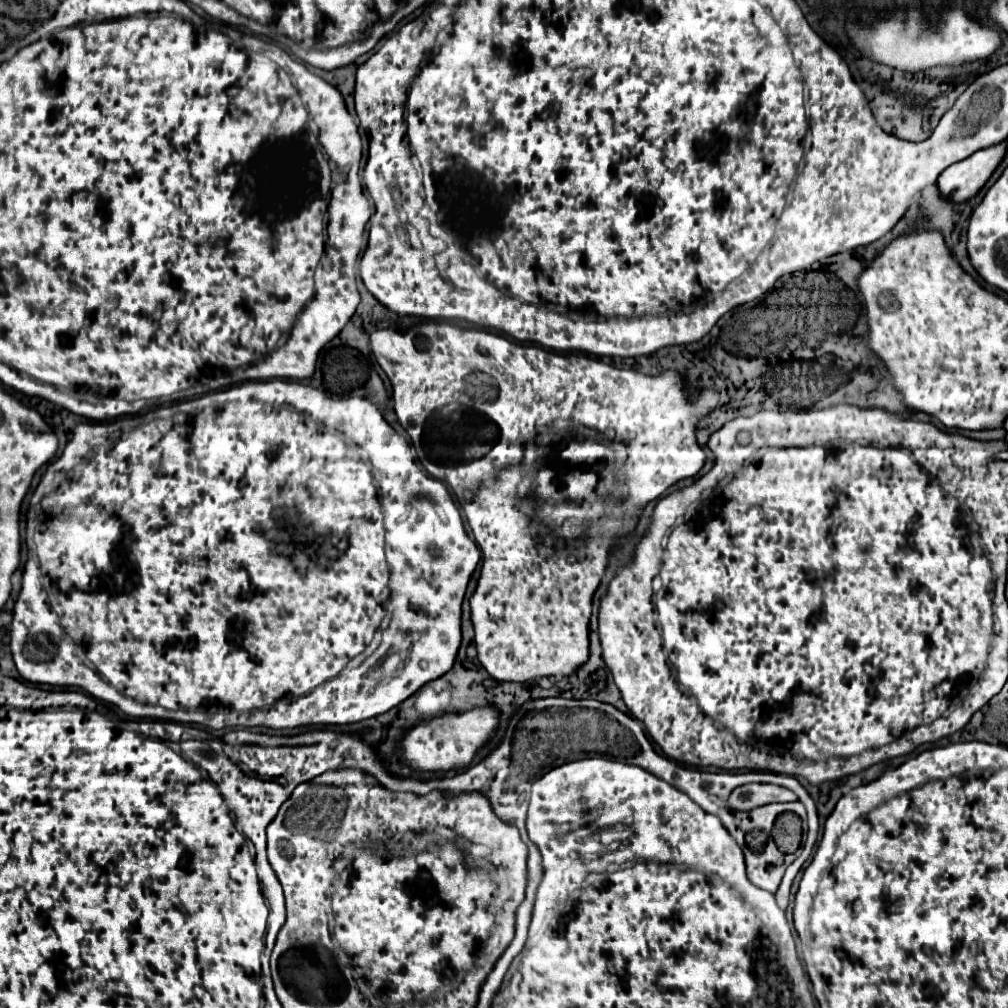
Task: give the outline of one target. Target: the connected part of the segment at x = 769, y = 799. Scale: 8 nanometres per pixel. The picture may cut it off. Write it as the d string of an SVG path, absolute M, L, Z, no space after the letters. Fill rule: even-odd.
M748 783L744 787L736 787L732 791L732 797L728 797L728 805L738 811L750 811L760 805L784 801L796 801L796 795L790 789L762 783Z

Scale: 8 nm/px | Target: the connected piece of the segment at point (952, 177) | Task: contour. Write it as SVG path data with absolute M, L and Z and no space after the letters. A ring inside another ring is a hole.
M998 143L944 169L938 177L940 197L952 199L952 203L962 203L974 197L1004 157L1004 151L1006 143Z

